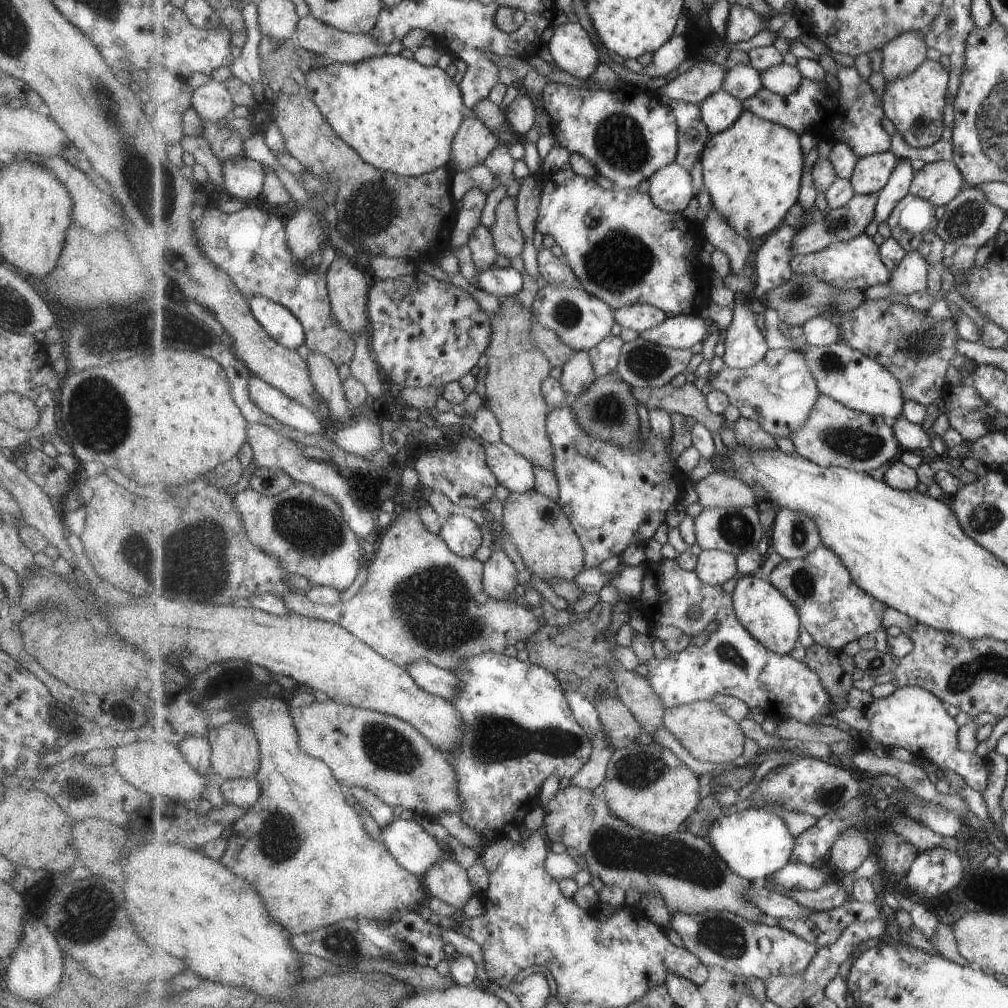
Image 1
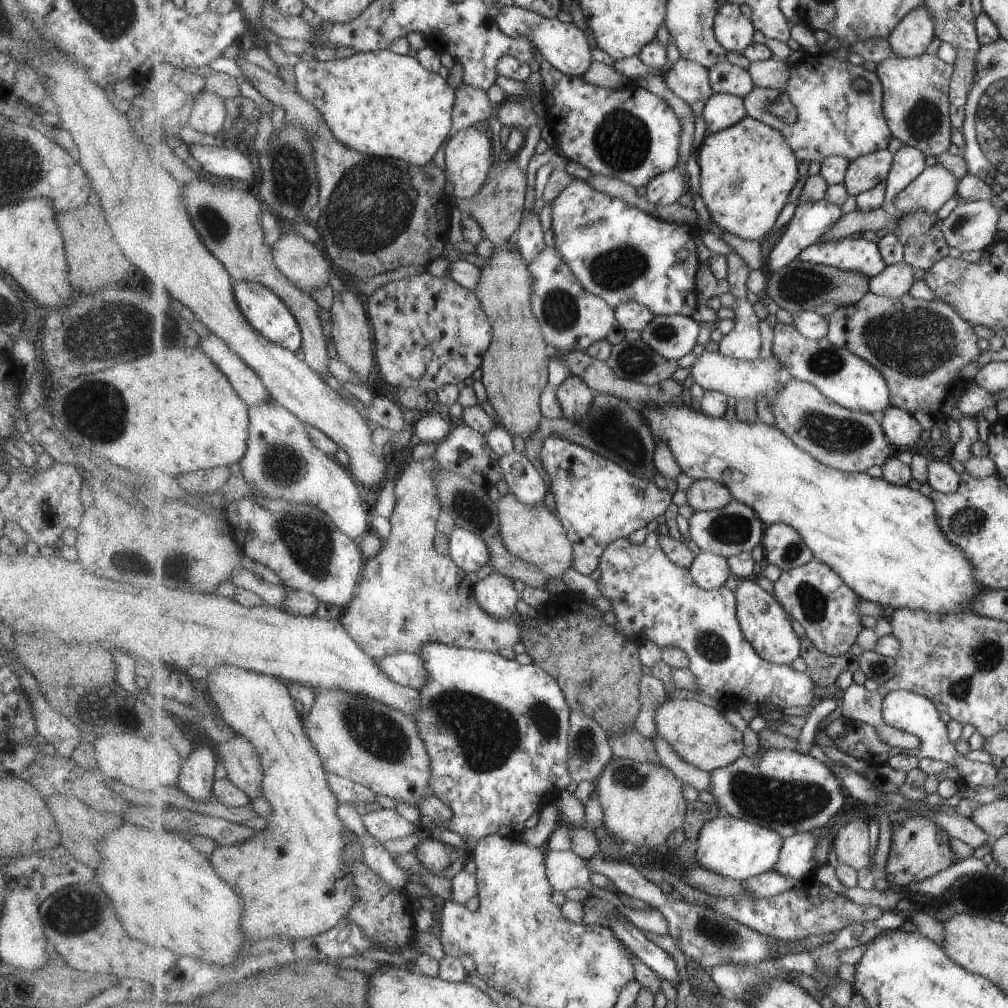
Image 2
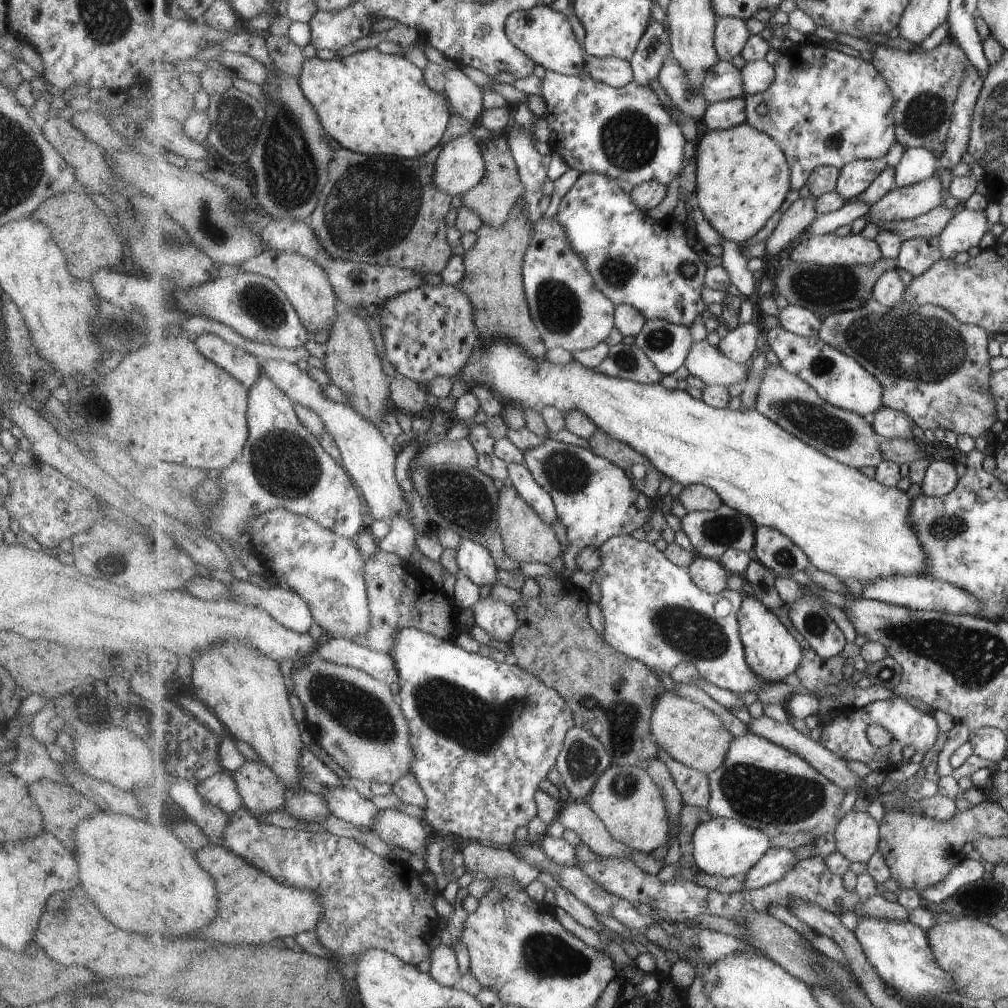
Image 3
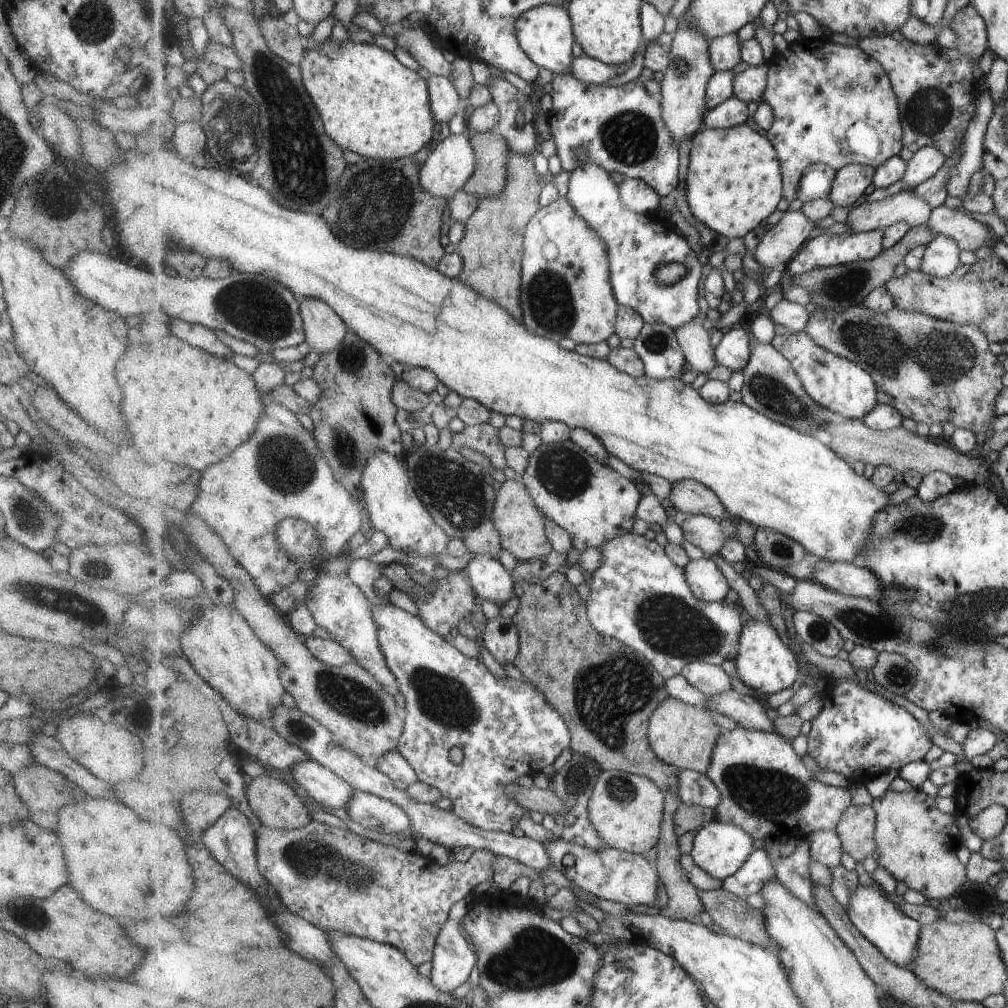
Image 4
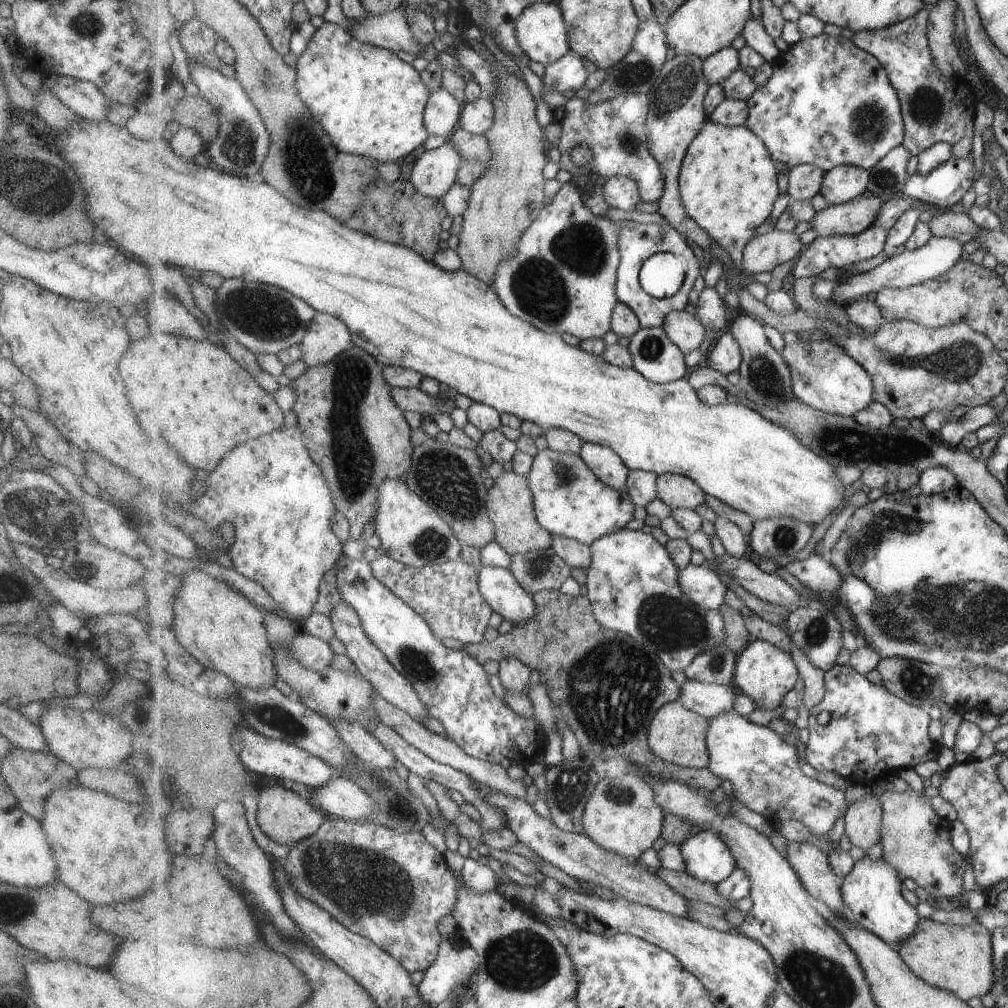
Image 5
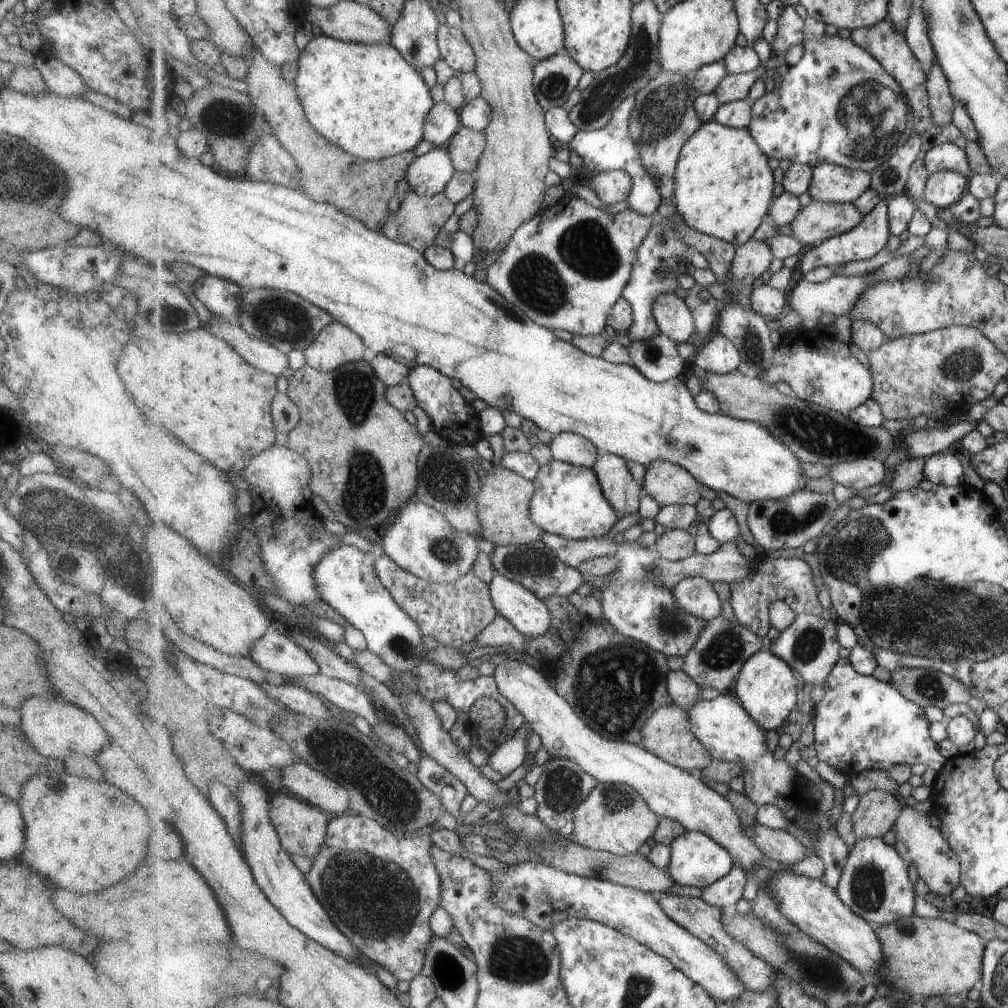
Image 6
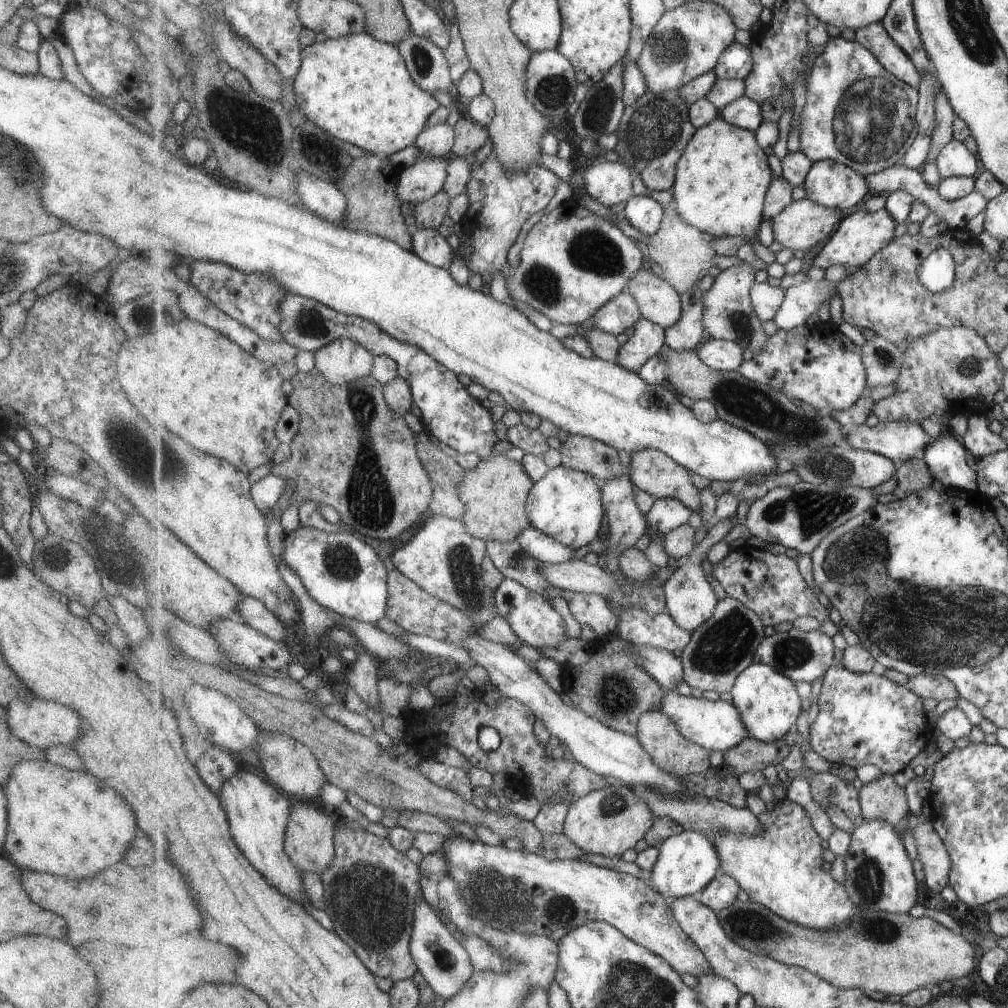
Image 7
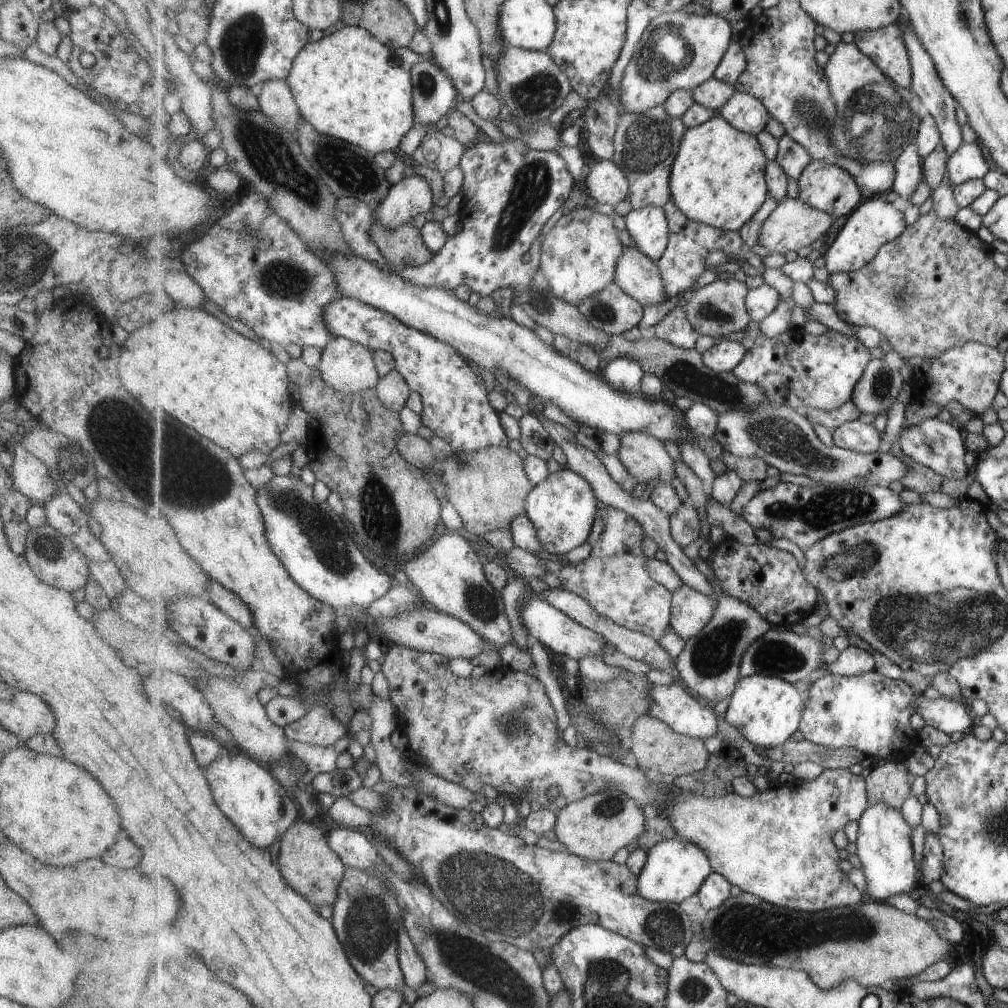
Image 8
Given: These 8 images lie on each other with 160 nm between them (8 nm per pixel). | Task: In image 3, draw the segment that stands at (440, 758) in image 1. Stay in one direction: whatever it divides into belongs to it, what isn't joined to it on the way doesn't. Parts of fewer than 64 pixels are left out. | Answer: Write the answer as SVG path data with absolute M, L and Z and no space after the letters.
M323 658L295 665L291 676L293 694L305 708L307 735L349 776L393 786L412 770L416 751L411 742L408 718L389 684L360 668L332 663Z

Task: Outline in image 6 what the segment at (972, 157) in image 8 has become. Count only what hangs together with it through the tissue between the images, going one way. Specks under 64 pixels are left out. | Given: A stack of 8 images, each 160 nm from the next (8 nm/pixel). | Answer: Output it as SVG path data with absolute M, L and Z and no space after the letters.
M943 143L934 146L928 153L923 154L925 168L930 174L941 171L955 171L961 176L971 176L971 170L967 164L967 157L956 144Z

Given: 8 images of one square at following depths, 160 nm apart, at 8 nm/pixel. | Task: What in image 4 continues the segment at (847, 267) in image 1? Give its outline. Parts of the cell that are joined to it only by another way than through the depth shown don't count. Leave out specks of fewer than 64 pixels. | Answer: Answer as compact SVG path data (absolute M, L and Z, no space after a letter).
M875 229L872 231L838 235L820 234L814 239L808 240L801 250L796 254L795 258L788 264L787 268L793 278L800 277L810 270L817 267L832 267L837 265L846 265L857 261L866 261L874 259L884 251L884 234L885 229Z

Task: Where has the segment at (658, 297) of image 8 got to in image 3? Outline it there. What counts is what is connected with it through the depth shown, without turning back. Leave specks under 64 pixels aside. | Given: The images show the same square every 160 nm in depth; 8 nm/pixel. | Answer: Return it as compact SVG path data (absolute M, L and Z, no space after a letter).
M706 339L696 341L691 345L685 366L690 374L698 377L705 385L721 385L727 388L741 380L747 380L750 374L750 370L747 373L747 366L731 360L726 354L723 354L719 346L709 344Z

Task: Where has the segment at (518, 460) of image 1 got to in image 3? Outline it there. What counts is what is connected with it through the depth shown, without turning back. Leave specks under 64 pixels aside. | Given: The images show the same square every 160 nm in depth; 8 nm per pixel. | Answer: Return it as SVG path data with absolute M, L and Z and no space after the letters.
M511 463L509 470L509 479L518 494L525 498L549 526L553 526L555 520L559 519L553 497L535 480L527 465Z

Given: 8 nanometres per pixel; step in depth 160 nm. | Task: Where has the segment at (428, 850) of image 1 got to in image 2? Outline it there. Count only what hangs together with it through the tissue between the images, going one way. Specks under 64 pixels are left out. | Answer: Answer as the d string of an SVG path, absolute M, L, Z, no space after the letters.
M379 808L365 814L360 812L360 816L366 830L384 844L394 843L420 828L417 822L410 822L395 809Z

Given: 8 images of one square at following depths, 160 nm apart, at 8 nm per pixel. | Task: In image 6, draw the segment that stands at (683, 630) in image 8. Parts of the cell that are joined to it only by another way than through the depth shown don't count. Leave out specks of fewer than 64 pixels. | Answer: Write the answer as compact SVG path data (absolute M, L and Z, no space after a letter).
M702 576L687 577L674 586L673 592L681 610L690 615L713 620L721 616L721 598L709 579Z

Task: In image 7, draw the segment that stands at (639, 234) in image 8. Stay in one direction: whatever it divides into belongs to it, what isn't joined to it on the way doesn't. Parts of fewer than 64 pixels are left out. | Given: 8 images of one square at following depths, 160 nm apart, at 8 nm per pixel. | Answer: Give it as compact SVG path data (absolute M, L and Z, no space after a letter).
M644 187L639 189L639 194L627 201L623 213L633 227L651 238L659 230L665 210L662 204L645 194L645 191Z

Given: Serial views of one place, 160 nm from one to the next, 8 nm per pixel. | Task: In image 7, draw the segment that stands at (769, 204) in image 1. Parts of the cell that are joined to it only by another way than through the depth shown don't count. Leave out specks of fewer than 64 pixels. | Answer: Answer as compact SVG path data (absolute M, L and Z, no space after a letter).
M717 117L707 126L698 128L678 162L676 181L671 190L676 202L677 214L688 224L713 237L745 237L749 240L748 251L764 266L775 261L775 254L756 240L758 228L764 218L766 194L774 176L769 164L769 150L761 148L755 131L742 129Z

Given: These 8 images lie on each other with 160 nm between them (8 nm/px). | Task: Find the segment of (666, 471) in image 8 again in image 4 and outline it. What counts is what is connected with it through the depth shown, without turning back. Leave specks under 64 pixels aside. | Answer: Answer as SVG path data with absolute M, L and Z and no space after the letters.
M693 479L672 483L668 498L676 510L687 514L711 515L718 519L727 519L731 516L714 490Z

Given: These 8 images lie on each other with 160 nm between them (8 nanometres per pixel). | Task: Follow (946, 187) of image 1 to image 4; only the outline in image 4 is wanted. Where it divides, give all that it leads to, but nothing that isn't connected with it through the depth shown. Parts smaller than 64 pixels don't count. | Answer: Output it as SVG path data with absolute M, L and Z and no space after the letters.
M913 190L885 197L868 203L861 200L850 208L845 222L853 233L862 233L875 229L887 230L892 224L907 221L911 227L927 223L932 208L922 198L917 198Z

